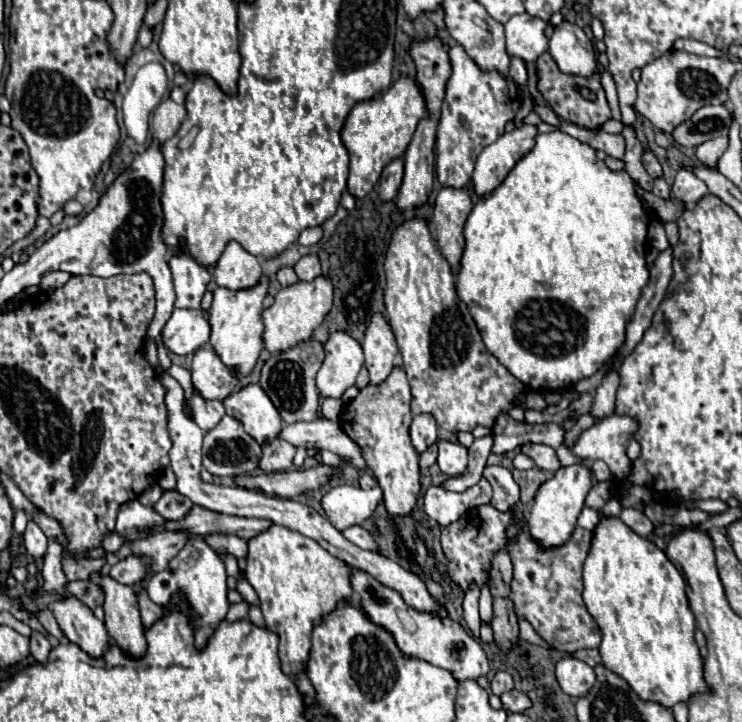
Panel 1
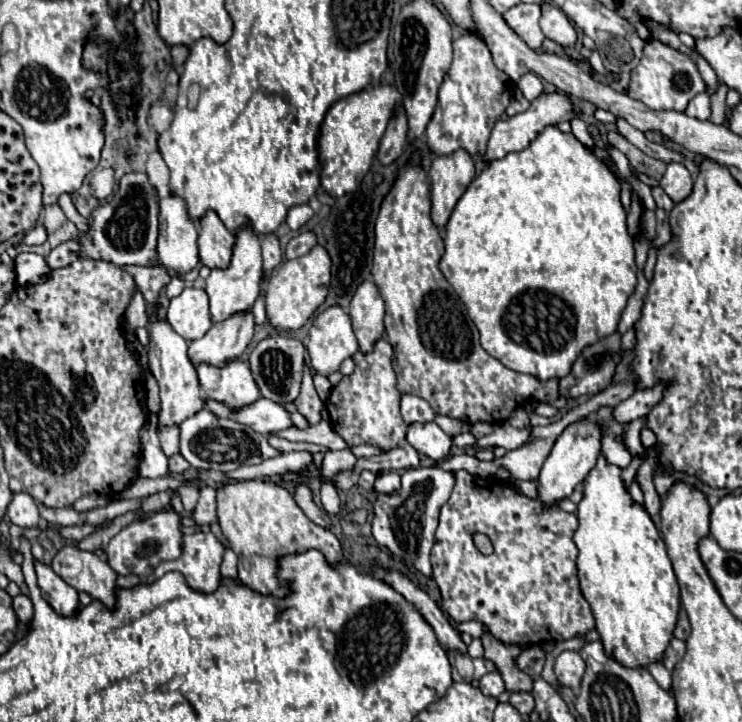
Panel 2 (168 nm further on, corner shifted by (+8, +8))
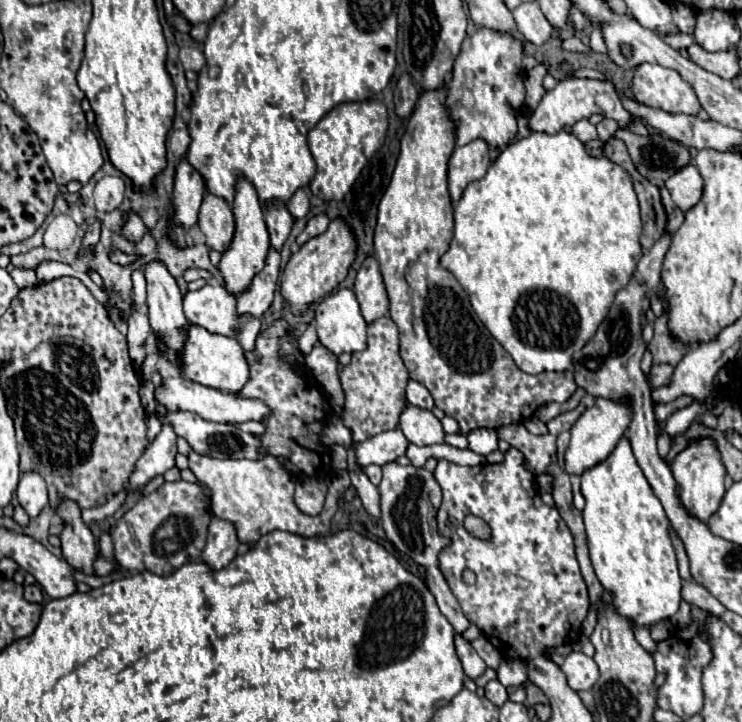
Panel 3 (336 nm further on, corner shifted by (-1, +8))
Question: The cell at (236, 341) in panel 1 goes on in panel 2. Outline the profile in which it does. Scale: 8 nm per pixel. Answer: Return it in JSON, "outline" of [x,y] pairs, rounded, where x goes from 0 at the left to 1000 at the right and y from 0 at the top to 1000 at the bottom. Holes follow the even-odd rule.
{"outline":[[[326,319],[318,324],[315,352],[310,371],[305,374],[286,374],[278,388],[278,407],[283,413],[283,440],[286,446],[302,446],[310,438],[321,432],[337,432],[342,424],[342,416],[350,407],[350,391],[353,391],[356,374],[353,374],[353,352],[350,352],[350,332],[340,319]]]}

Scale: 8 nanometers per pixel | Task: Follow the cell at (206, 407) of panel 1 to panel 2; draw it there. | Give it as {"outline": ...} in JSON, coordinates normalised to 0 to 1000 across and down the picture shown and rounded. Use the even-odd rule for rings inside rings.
{"outline":[[[199,435],[199,460],[202,460],[202,482],[199,482],[202,512],[208,524],[213,526],[213,535],[218,543],[218,576],[213,576],[213,582],[218,582],[218,587],[245,584],[275,565],[270,526],[264,518],[264,510],[253,499],[253,476],[245,465],[240,465],[229,454],[226,446],[213,446],[202,435]]]}

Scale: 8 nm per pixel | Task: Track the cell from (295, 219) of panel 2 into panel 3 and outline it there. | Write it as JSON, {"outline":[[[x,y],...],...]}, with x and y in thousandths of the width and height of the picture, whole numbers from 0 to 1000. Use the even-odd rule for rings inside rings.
{"outline":[[[403,260],[389,277],[387,277],[387,291],[392,294],[395,302],[408,302],[416,294],[416,271],[408,260]]]}

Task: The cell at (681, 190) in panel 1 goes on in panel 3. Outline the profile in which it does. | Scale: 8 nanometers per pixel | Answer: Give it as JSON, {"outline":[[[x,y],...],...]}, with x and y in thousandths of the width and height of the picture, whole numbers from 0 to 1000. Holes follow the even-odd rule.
{"outline":[[[929,227],[926,233],[918,233],[910,244],[904,244],[896,252],[896,258],[904,266],[907,280],[920,294],[931,291],[945,277],[945,269],[947,269],[947,247],[934,227]]]}

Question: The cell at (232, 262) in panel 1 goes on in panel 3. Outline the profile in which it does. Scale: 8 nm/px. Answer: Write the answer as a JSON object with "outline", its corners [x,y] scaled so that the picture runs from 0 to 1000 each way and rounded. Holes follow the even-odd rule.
{"outline":[[[279,266],[271,283],[271,302],[268,316],[279,330],[279,341],[295,349],[303,349],[311,338],[317,321],[317,305],[309,280],[301,274]]]}

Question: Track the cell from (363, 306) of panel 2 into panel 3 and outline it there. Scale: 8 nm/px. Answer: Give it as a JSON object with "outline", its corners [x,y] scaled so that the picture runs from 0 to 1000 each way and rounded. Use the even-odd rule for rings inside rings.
{"outline":[[[495,355],[481,377],[478,385],[478,410],[484,416],[489,440],[495,446],[503,446],[524,432],[524,413],[519,404],[519,393],[511,377],[511,366],[503,355]]]}

